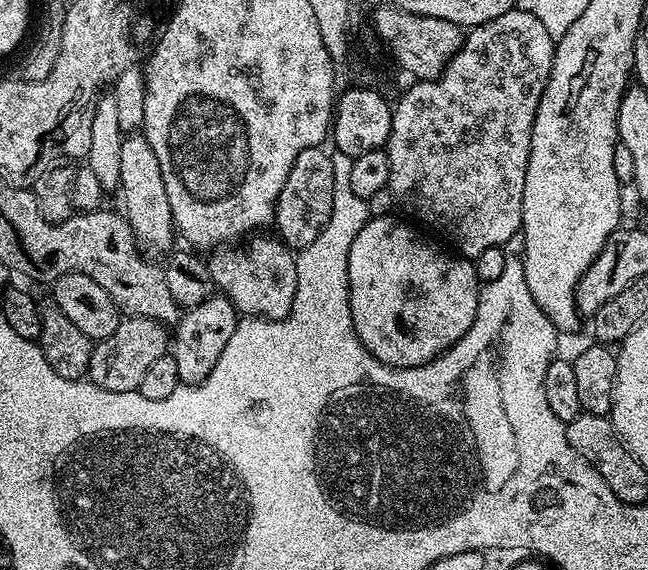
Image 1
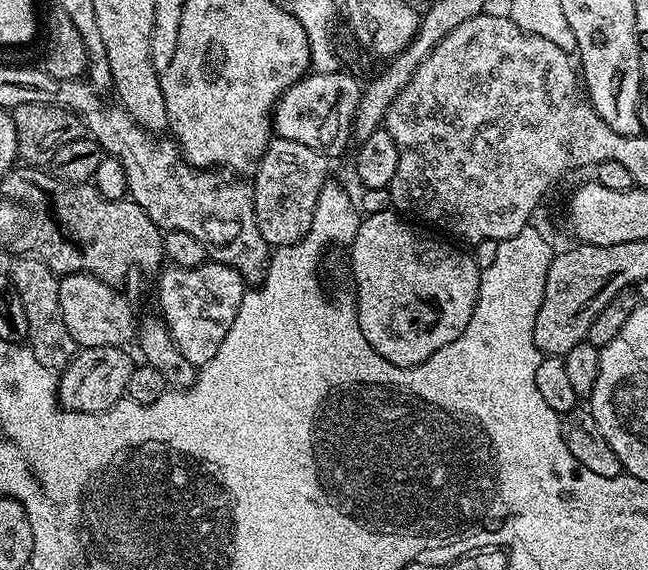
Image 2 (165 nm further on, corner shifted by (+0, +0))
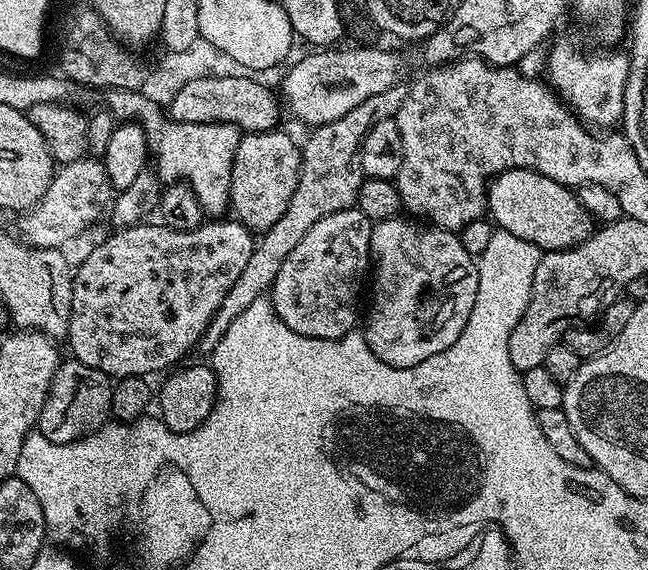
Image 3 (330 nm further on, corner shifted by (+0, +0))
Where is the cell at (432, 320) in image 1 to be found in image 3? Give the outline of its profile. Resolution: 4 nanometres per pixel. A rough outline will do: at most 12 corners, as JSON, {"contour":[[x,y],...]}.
{"contour":[[378,220],[376,357],[409,368],[454,346],[477,261],[459,235]]}

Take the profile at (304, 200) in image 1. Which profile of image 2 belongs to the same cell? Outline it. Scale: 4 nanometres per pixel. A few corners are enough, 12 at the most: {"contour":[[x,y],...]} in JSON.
{"contour":[[269,141],[253,175],[269,247],[310,230],[329,159]]}

